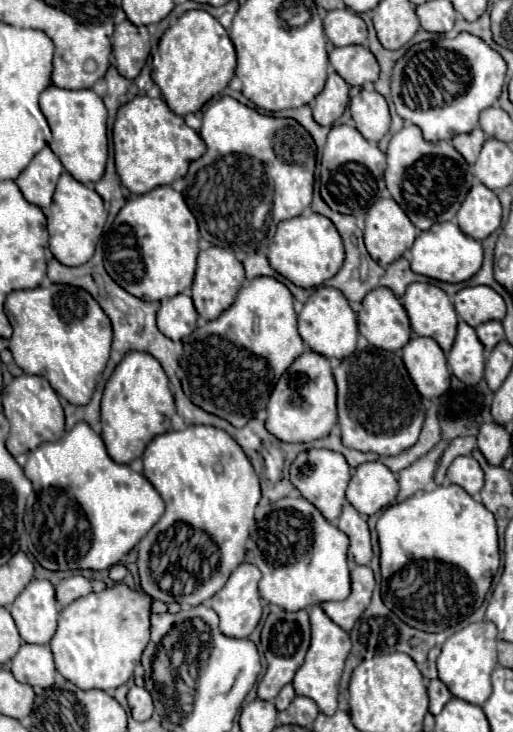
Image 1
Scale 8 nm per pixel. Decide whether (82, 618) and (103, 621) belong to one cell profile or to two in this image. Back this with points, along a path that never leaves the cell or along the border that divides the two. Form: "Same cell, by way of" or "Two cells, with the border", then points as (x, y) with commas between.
Same cell, by way of (93, 616)

